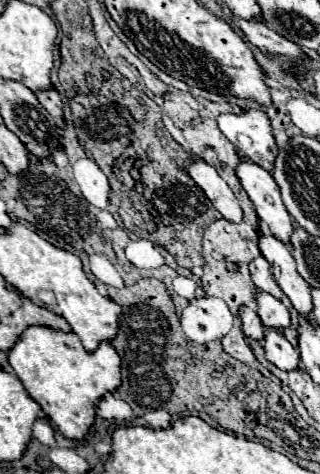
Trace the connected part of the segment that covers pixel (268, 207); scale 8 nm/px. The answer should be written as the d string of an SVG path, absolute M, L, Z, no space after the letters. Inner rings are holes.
M248 160L238 164L236 176L240 178L240 184L250 196L256 214L264 222L264 226L272 232L272 236L290 246L290 234L294 226L288 210L284 208L284 202L280 200L280 188L274 178L264 168Z

